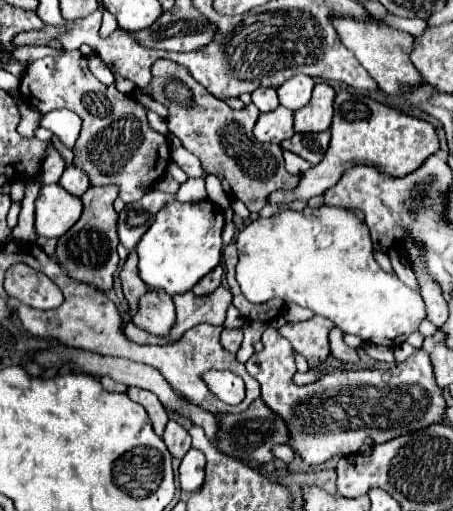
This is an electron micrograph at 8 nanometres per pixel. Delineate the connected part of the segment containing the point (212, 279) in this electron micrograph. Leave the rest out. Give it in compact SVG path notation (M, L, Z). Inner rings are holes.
M216 266L216 272L208 272L208 276L204 276L204 280L200 280L200 284L196 284L196 288L192 288L192 292L198 296L206 296L208 292L214 292L220 286L222 272L224 272L224 268Z

